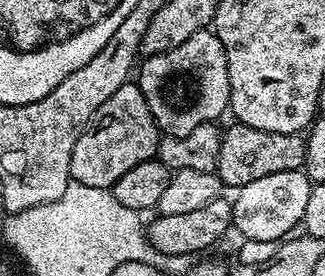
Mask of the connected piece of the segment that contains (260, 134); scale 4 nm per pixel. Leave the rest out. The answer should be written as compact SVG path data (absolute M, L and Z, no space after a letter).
M239 122L233 125L233 128L225 127L222 132L222 146L215 170L221 185L228 187L229 184L232 190L238 190L250 182L258 182L258 178L283 172L298 172L304 168L308 145L303 135L294 132L278 134L266 130L254 130Z

